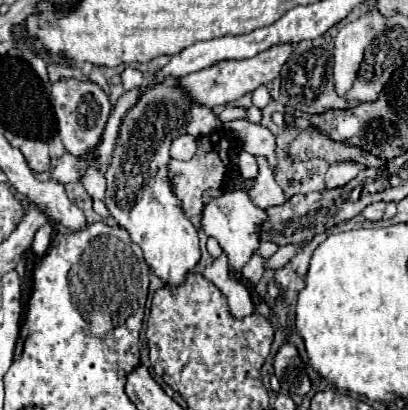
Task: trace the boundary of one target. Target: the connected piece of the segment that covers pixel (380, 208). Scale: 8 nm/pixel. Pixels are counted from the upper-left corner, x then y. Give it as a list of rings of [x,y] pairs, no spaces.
[[[380,201],[380,203],[372,203],[368,205],[364,211],[362,211],[362,217],[364,219],[370,219],[370,221],[380,221],[384,217],[384,209],[386,209],[386,203]]]

